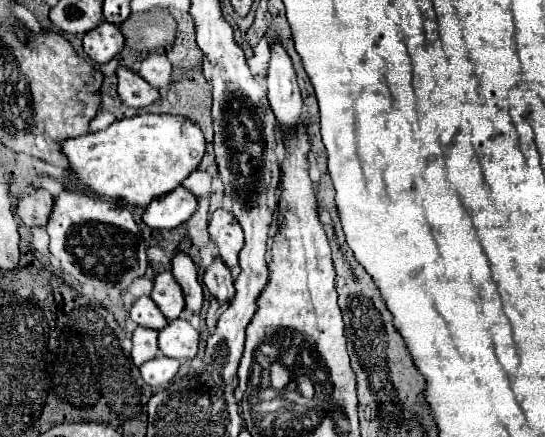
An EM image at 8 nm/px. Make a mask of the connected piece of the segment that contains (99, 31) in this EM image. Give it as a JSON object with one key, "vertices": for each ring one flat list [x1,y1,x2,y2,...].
{"vertices":[[103,20,83,36,83,48,93,62,105,64,123,50,123,34,115,24]]}

